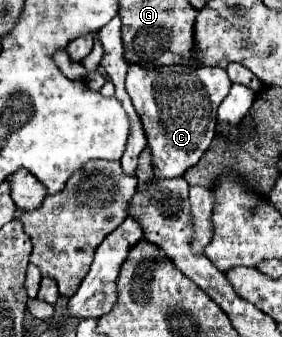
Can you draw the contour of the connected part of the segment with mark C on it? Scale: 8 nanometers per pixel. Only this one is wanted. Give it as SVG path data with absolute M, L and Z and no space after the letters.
M130 65L128 67L128 75L126 75L126 89L128 89L128 95L130 95L130 99L132 99L132 103L134 103L134 107L136 107L136 113L140 115L140 121L142 121L142 127L144 127L144 133L146 133L146 139L148 139L148 147L150 147L150 151L152 151L152 163L154 163L154 179L150 181L150 183L154 183L154 181L160 181L160 179L172 179L172 177L182 177L184 173L186 173L186 169L190 169L192 165L196 165L198 161L200 161L200 157L208 151L208 147L210 147L210 143L212 143L212 139L214 139L214 135L216 135L216 111L218 111L218 105L224 101L224 97L228 95L228 91L230 91L230 87L232 87L232 81L228 79L228 75L226 75L226 71L222 69L222 67L188 67L188 65L172 65L172 67L160 67L160 71L152 71L152 69L144 69L144 67L140 67L140 65Z

